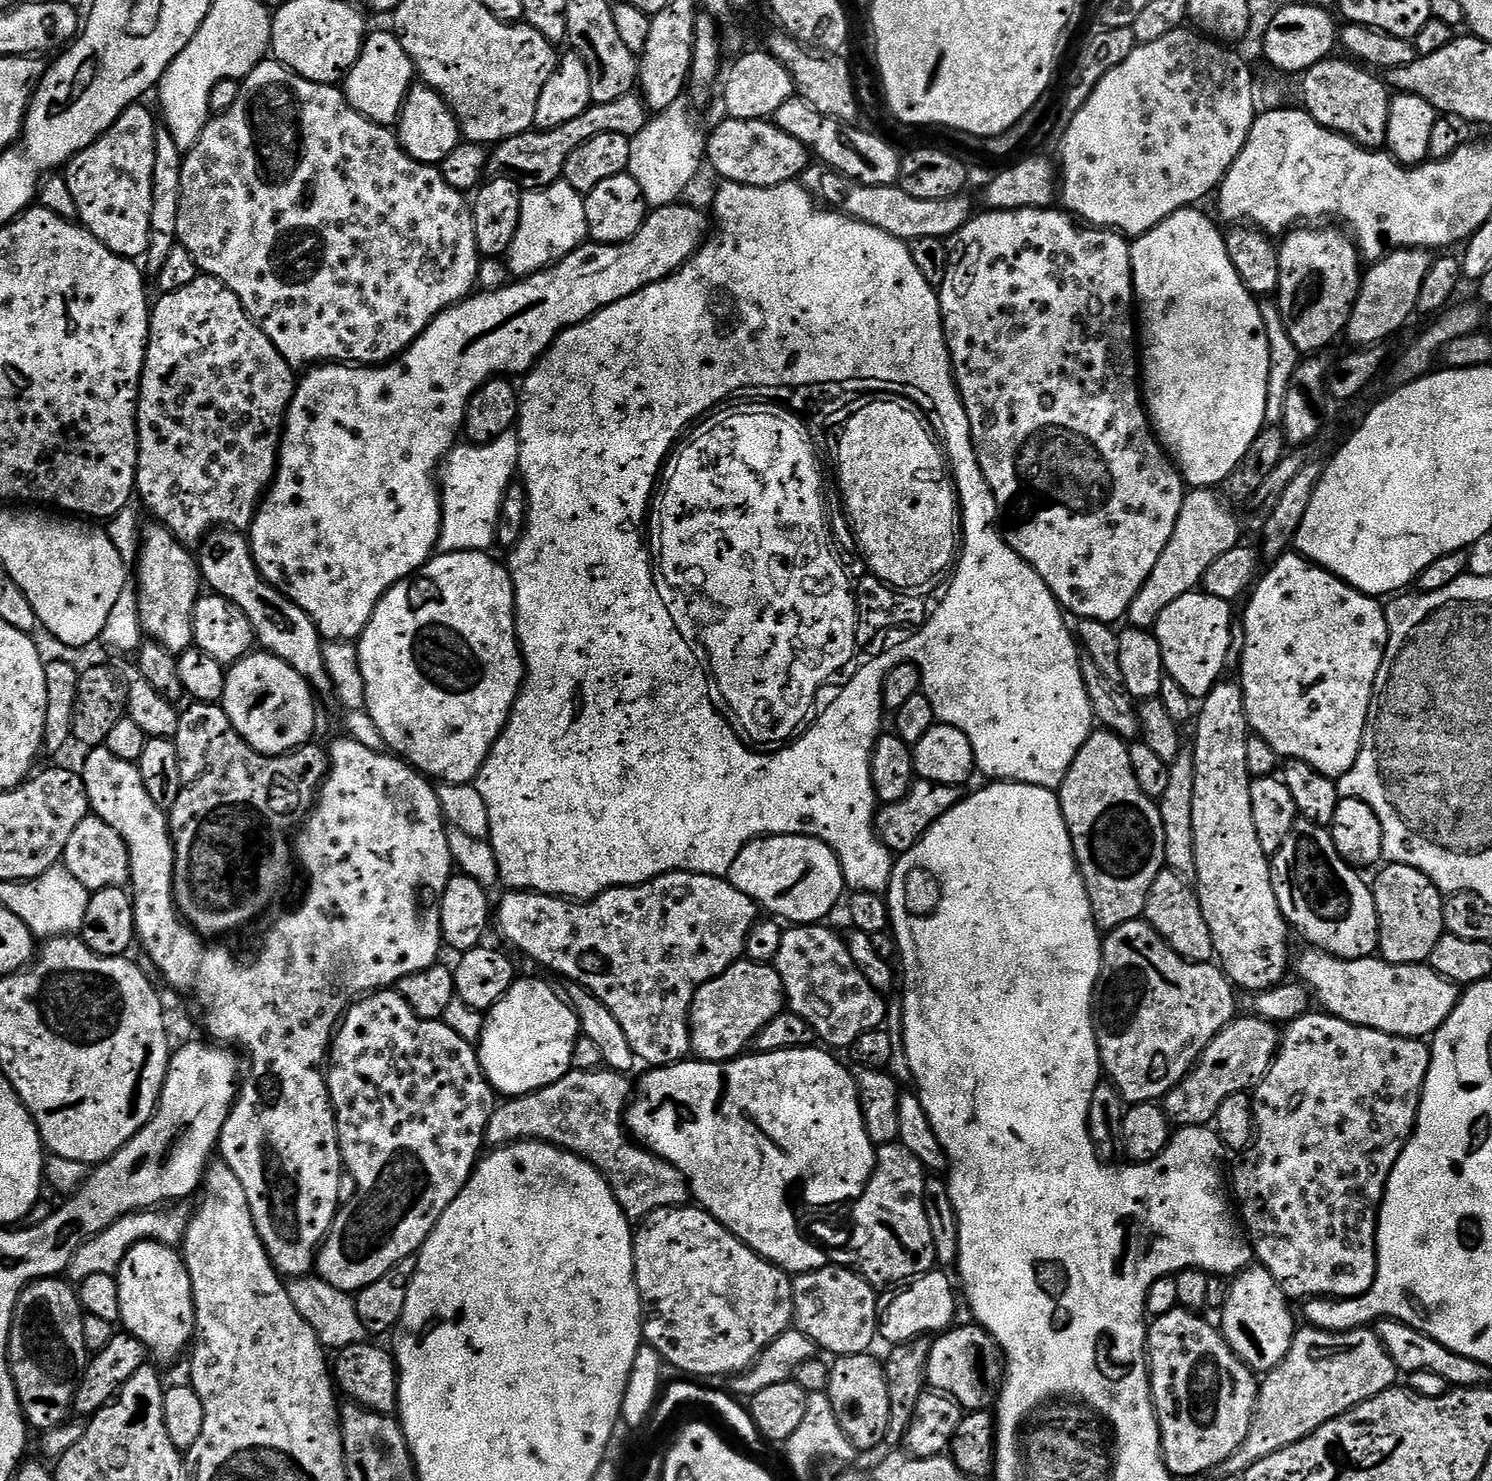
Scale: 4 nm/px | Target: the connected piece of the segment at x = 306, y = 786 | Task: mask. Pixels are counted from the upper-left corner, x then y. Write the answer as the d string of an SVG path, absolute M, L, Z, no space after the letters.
M189 703L188 709L180 712L178 722L178 734L174 738L178 758L180 759L180 773L182 774L182 790L178 794L178 802L170 809L170 831L172 843L176 846L176 873L172 889L176 895L176 911L184 918L185 924L189 924L194 931L200 933L201 937L224 936L227 932L236 932L239 928L247 926L251 920L256 920L268 908L268 896L276 896L280 887L284 884L284 871L294 864L294 848L290 843L290 833L301 823L301 814L307 813L312 805L316 803L316 794L320 790L324 777L328 774L328 753L316 742L309 742L292 752L285 752L283 756L264 756L256 752L248 743L234 730L230 718L224 713L220 704L198 704Z

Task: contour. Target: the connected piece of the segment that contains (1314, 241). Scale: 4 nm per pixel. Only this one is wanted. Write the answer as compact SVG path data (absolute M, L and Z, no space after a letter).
M1297 226L1279 241L1278 303L1290 342L1302 354L1320 354L1345 331L1362 277L1362 257L1356 241L1336 226Z

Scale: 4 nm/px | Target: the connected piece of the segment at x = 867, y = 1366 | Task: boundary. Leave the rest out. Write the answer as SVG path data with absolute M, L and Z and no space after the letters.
M872 1354L835 1357L828 1369L827 1393L830 1406L834 1406L834 1418L838 1418L838 1426L842 1426L846 1438L850 1438L850 1442L858 1450L876 1448L885 1443L884 1435L890 1422L890 1394L886 1394L886 1374L879 1359L876 1361Z

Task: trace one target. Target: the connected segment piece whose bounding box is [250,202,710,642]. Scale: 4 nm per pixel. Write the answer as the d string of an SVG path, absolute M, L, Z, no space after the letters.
M677 202L664 208L653 208L644 218L644 224L634 236L623 244L598 244L587 242L581 248L559 257L549 268L542 268L509 283L503 288L480 290L461 300L452 308L447 308L430 322L430 326L414 343L395 360L379 366L349 366L344 362L324 362L312 366L299 377L296 393L288 407L288 416L284 420L284 435L280 437L280 463L276 466L276 479L272 481L265 497L260 502L260 509L252 519L250 543L252 557L256 560L258 570L271 582L277 590L290 602L294 602L314 622L321 637L328 642L356 642L366 630L370 618L376 609L376 603L385 596L395 584L402 582L408 576L414 575L423 564L428 563L437 551L440 542L440 486L438 473L443 465L444 457L452 451L461 435L464 426L464 411L470 398L487 380L496 378L516 378L532 371L537 360L547 352L557 340L561 332L588 320L596 312L608 308L622 298L630 298L638 290L650 286L659 280L665 280L674 274L686 261L695 256L696 251L704 243L710 232L710 220L699 208L692 208L686 203Z

